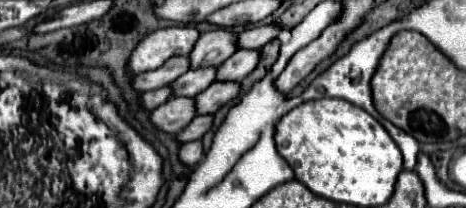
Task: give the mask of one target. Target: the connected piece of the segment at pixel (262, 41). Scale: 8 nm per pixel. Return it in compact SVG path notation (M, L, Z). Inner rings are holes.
M267 24L267 26L255 26L247 28L239 34L239 48L263 48L271 40L279 38L285 28L281 24Z

